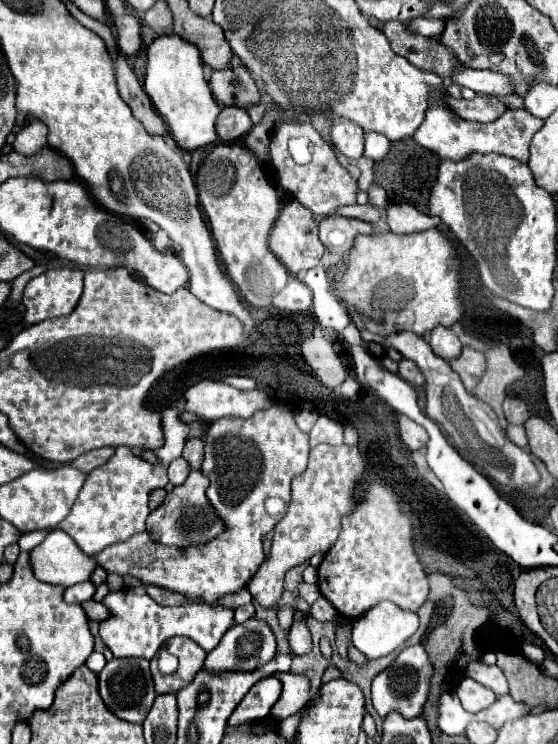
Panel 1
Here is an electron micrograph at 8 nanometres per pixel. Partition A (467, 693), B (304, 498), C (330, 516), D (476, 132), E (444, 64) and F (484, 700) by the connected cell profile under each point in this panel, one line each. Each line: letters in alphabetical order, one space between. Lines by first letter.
A F
B C
D
E

